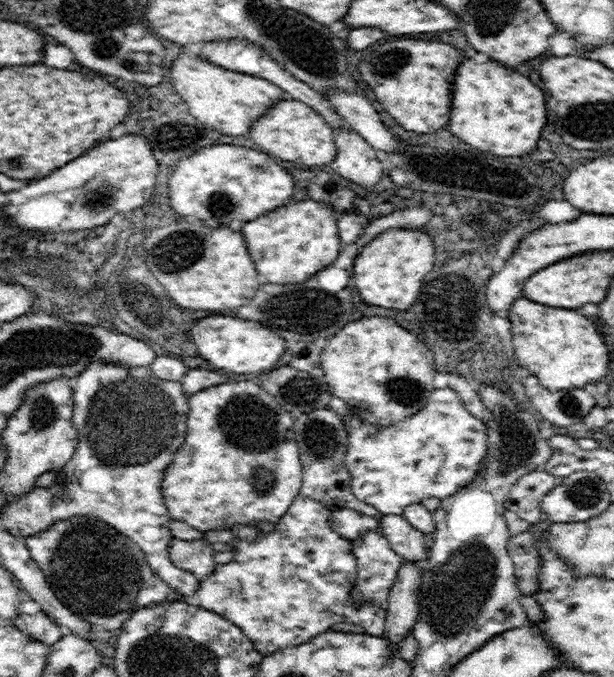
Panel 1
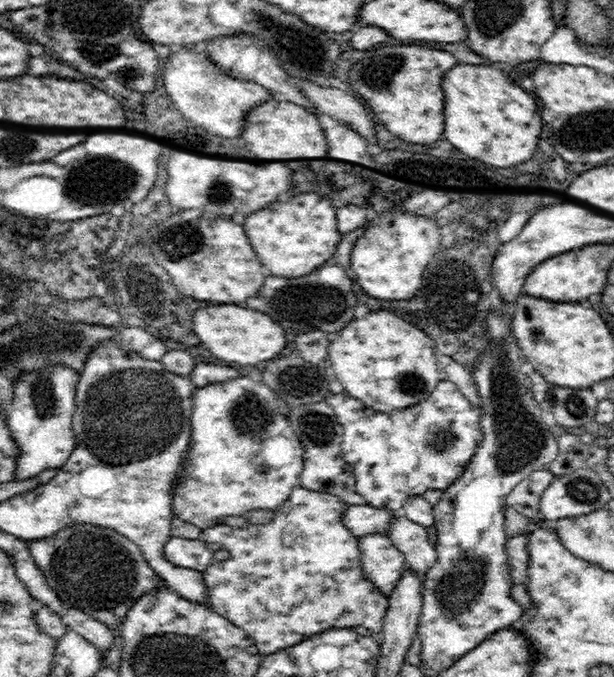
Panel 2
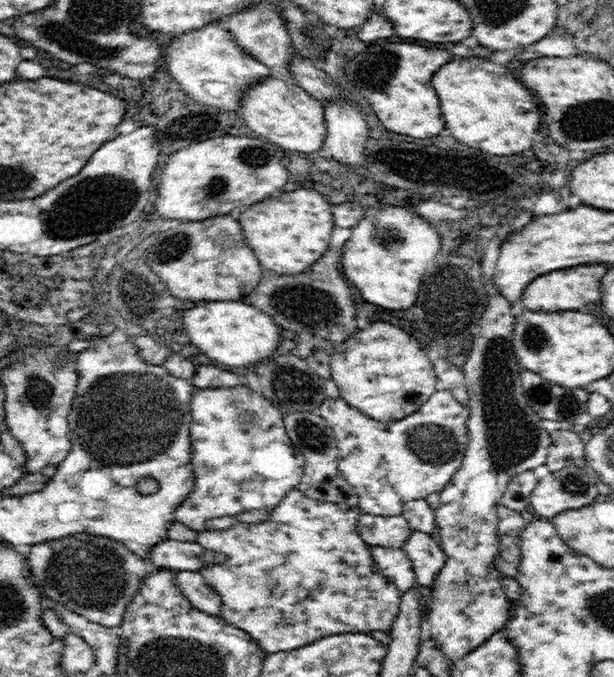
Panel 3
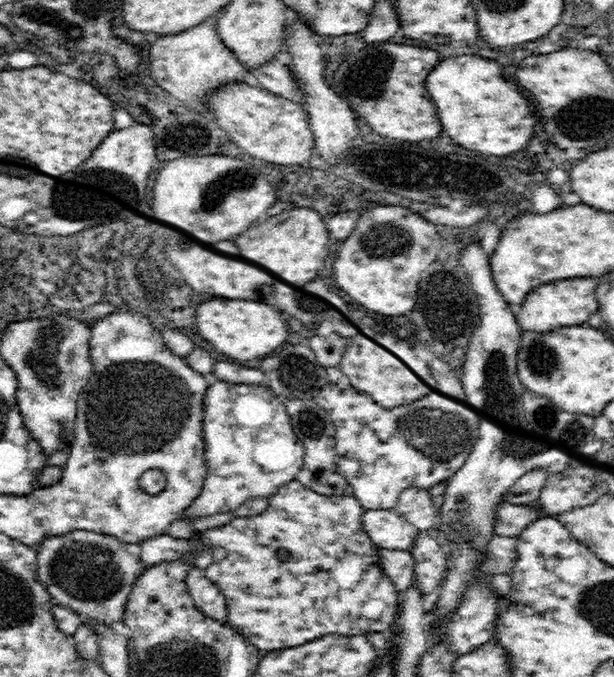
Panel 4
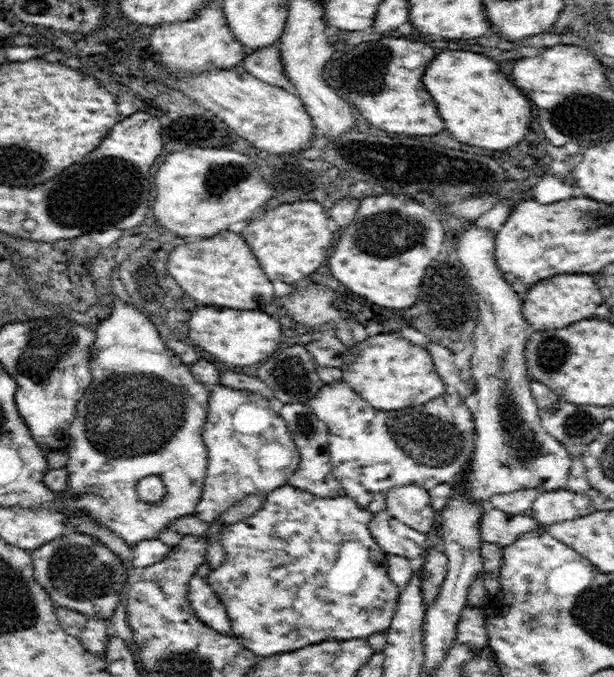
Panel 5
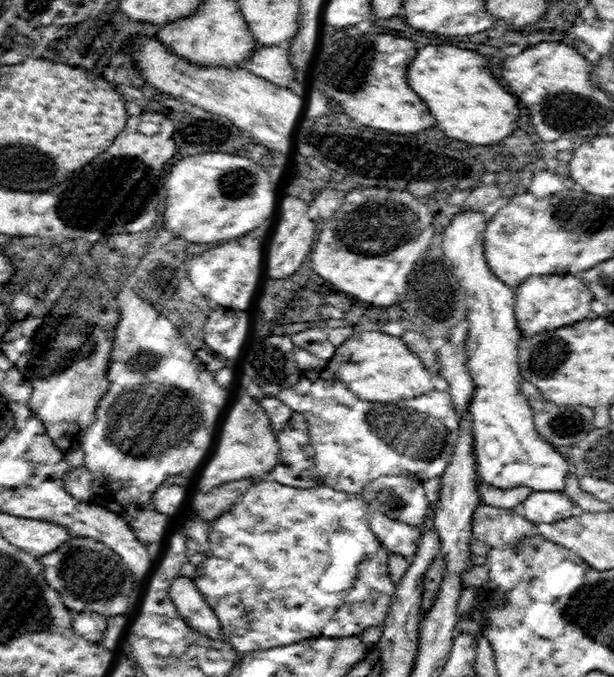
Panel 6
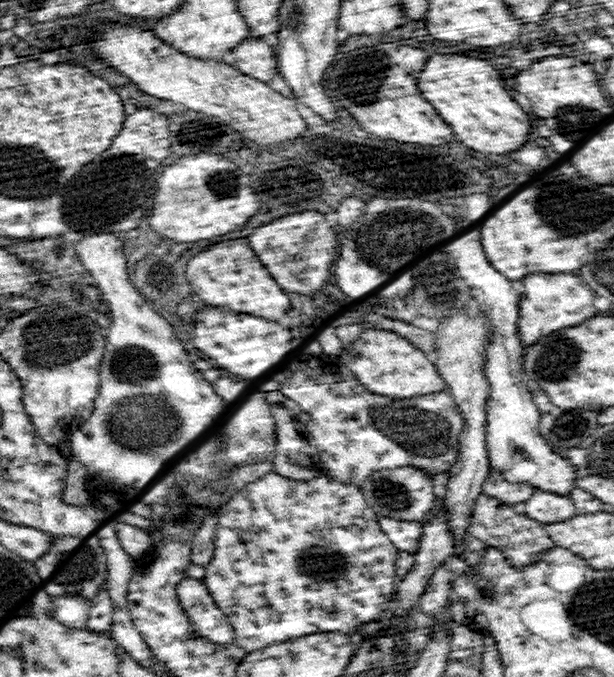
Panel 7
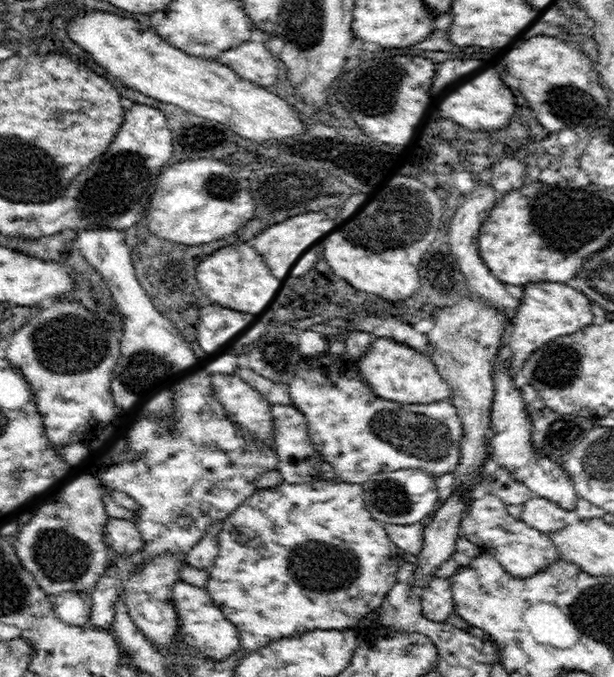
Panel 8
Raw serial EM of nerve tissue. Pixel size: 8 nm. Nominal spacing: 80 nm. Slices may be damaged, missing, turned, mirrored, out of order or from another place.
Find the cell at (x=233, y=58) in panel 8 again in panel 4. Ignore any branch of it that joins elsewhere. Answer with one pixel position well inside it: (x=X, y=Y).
(x=276, y=77)

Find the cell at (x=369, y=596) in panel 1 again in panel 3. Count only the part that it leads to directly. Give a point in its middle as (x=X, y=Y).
(x=395, y=564)

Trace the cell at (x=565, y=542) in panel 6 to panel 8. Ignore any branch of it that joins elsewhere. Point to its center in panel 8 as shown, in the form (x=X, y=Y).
(x=600, y=548)

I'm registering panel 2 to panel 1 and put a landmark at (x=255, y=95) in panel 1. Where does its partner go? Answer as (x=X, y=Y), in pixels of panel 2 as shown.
(x=254, y=103)

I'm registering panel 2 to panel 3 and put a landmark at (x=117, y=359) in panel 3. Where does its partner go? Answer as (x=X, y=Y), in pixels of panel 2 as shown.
(x=124, y=351)

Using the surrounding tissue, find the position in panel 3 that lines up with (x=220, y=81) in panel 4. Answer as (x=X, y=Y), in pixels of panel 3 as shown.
(x=235, y=67)

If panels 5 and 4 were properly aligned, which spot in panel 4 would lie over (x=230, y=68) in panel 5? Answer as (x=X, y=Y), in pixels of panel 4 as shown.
(x=227, y=74)

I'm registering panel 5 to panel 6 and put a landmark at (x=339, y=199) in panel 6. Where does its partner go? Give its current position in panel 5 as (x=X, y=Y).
(x=354, y=204)

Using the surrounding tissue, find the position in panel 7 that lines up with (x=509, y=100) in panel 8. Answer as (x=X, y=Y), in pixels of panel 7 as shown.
(x=519, y=119)

